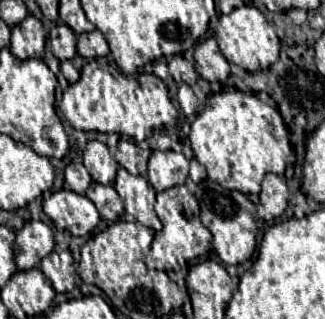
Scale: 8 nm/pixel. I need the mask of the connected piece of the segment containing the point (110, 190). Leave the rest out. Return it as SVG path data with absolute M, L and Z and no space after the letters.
M92 183L86 191L86 197L96 205L100 217L106 221L118 221L124 213L124 201L112 185Z

